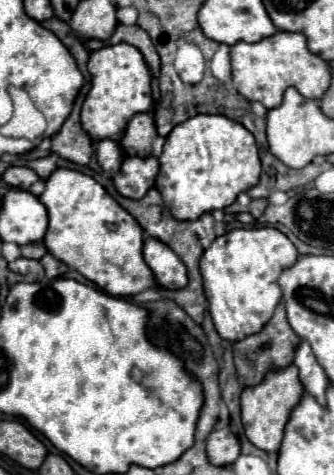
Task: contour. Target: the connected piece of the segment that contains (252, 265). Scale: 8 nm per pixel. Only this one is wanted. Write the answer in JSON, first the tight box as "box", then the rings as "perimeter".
{"box":[200,228,298,342],"perimeter":[[[238,228],[224,236],[218,236],[208,250],[204,250],[200,258],[200,272],[204,278],[204,294],[210,304],[210,314],[218,334],[224,340],[236,342],[254,332],[260,332],[266,320],[270,320],[274,308],[282,298],[282,290],[278,286],[278,276],[294,266],[298,260],[298,252],[294,244],[276,228]]]}

